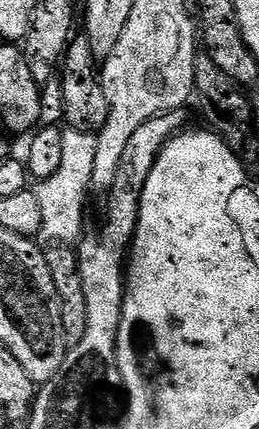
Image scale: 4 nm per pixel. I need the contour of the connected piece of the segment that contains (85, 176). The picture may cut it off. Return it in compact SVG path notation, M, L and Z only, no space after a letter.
M66 129L62 136L63 158L59 163L53 176L38 181L35 192L39 196L39 205L43 211L43 228L40 237L46 238L46 243L73 246L80 243L86 233L85 227L85 197L91 194L93 184L93 173L95 172L95 144L97 143L96 133L87 130Z

